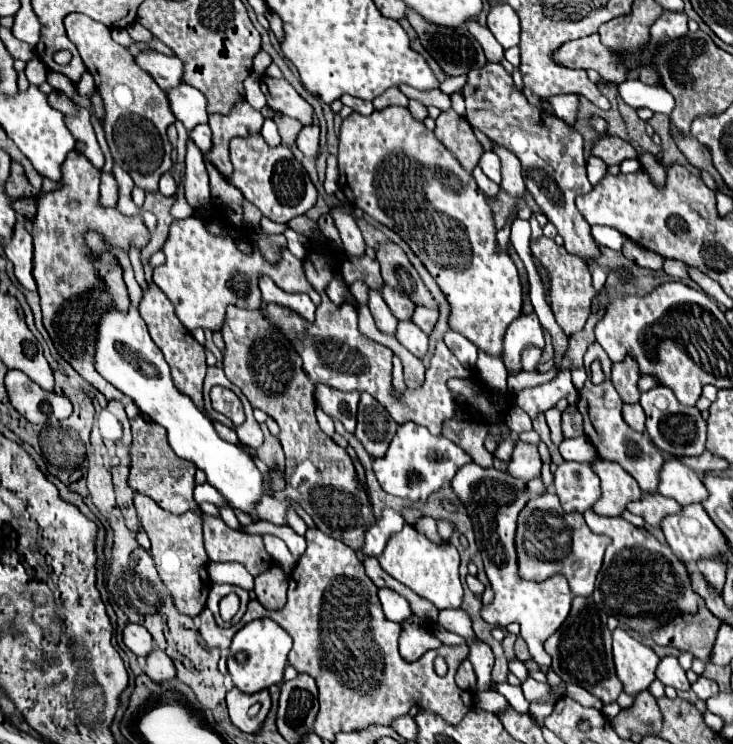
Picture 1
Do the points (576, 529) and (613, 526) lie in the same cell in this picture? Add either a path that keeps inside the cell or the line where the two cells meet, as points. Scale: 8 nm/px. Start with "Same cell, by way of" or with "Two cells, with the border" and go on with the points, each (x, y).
Two cells, with the border (583, 514), (586, 525), (594, 533), (611, 537), (611, 544), (605, 550), (603, 563), (591, 597)

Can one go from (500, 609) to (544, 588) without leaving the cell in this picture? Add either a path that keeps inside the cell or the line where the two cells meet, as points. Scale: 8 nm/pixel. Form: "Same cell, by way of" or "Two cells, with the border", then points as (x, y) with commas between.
Same cell, by way of (517, 601), (542, 597)

